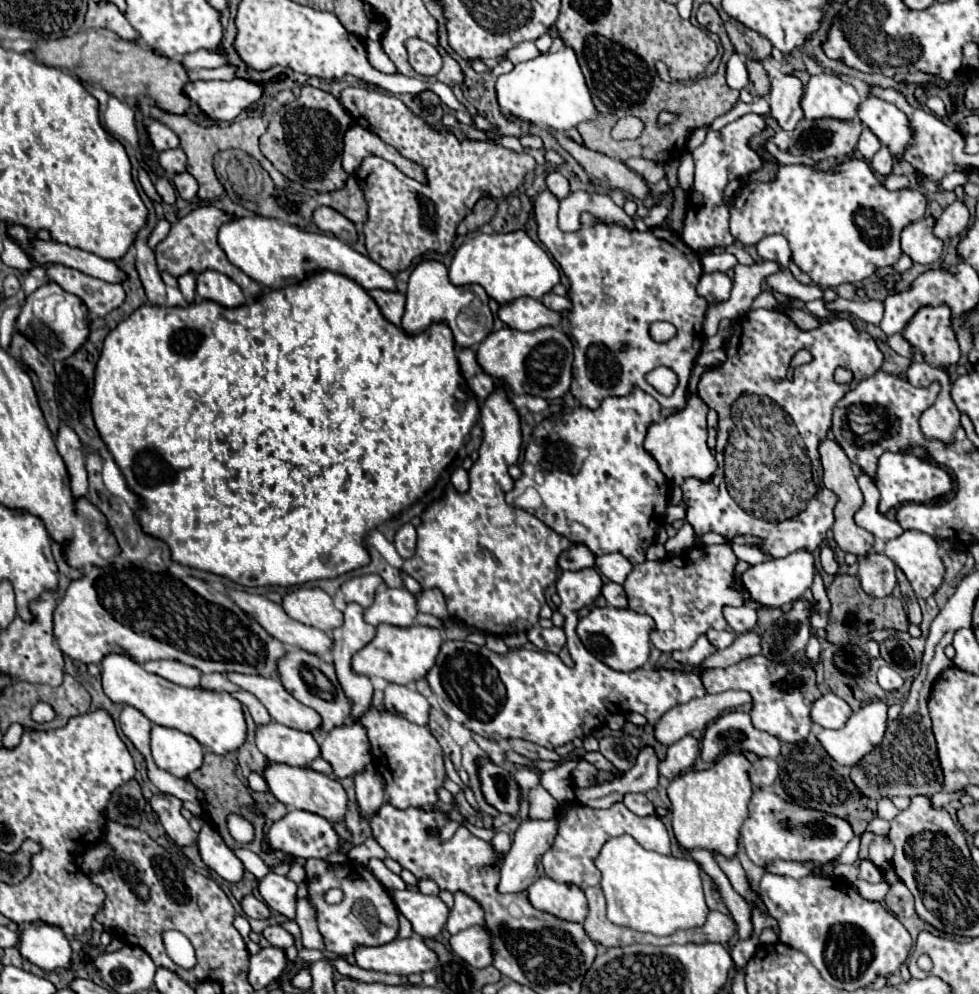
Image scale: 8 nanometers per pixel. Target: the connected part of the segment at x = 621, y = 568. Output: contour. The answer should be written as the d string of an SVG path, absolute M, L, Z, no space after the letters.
M608 553L608 555L600 555L596 557L596 569L610 581L614 583L624 583L628 573L632 571L632 563L620 555L620 553Z

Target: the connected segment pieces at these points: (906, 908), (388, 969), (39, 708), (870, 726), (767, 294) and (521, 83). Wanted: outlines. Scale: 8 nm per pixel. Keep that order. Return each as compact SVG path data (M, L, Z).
M892 883L886 897L884 897L886 907L896 915L896 917L912 917L914 915L914 897L908 891L904 883Z
M418 935L394 939L380 947L358 947L354 955L358 967L392 975L432 971L438 963L438 955Z
M38 703L34 709L32 709L32 719L34 721L38 721L38 723L48 723L48 721L52 721L54 719L54 709L50 707L50 705L46 705L46 703Z
M874 701L874 703L868 703L864 705L860 711L854 711L852 717L848 719L846 727L844 729L838 729L838 731L832 731L832 729L818 729L816 731L816 737L820 741L820 745L826 749L826 753L838 763L838 765L844 765L844 767L854 767L862 757L866 757L874 747L880 745L882 737L884 737L884 731L886 731L886 711L888 707L882 703L882 701Z
M762 291L752 303L752 309L776 309L778 303L772 291Z
M570 47L518 63L514 71L500 75L496 81L496 99L506 119L518 119L556 131L566 131L582 121L596 119L596 105L592 103L578 59Z

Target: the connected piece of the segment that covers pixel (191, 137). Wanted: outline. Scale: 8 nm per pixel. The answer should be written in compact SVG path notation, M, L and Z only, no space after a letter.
M150 107L150 115L152 115L156 121L162 121L164 125L168 125L168 127L178 135L180 145L182 145L184 153L188 155L188 167L186 167L186 171L188 171L190 175L194 175L194 179L198 181L198 185L200 185L198 197L200 197L202 201L214 201L214 199L218 199L218 197L224 193L224 187L222 187L222 183L218 181L218 177L216 177L216 173L214 173L214 167L212 167L214 155L216 155L218 151L224 151L224 149L242 149L242 151L250 153L252 157L258 159L258 163L262 165L262 169L272 177L272 181L274 181L276 187L286 187L286 183L288 183L286 177L262 155L262 151L260 151L260 147L258 147L258 139L260 139L260 135L264 135L264 131L266 131L266 125L264 125L264 121L262 121L260 115L258 115L258 117L254 117L254 115L242 117L242 119L238 119L238 121L234 121L232 125L228 125L226 129L216 127L216 125L204 129L204 127L200 127L200 125L196 123L194 117L188 117L188 115L172 115L172 113L166 113L166 111L158 109L158 107Z

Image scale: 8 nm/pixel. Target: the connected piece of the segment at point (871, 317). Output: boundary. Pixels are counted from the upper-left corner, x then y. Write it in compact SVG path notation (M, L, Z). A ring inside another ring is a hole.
M838 297L834 303L828 303L830 309L836 311L848 311L850 315L866 321L866 323L874 323L878 325L884 314L884 305L880 301L846 301L842 297Z

